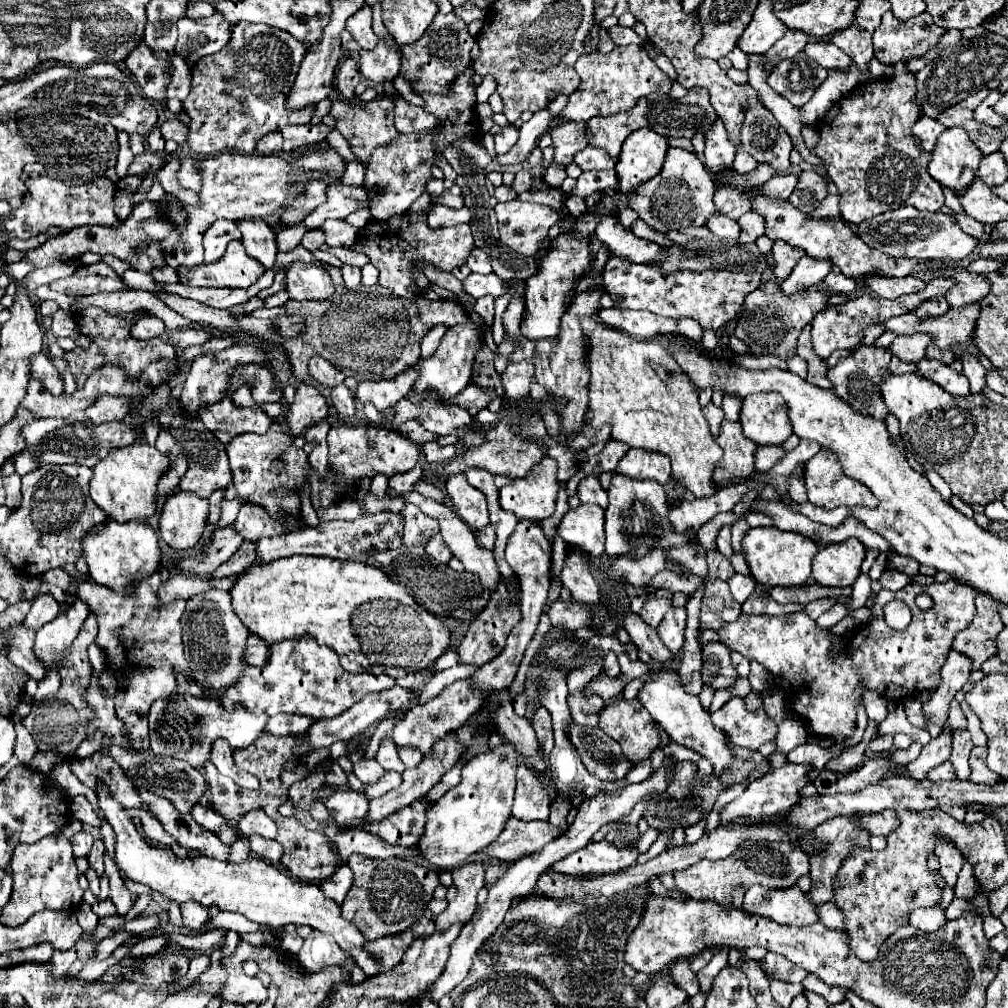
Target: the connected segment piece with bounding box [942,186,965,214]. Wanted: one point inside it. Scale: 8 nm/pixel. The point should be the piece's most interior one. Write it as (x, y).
(951, 201)

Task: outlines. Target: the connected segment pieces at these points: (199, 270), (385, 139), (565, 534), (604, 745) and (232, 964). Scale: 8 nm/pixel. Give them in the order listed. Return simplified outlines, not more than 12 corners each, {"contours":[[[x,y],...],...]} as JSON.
{"contours":[[[232,240],[214,264],[180,268],[190,286],[250,288],[266,272]],[[332,100],[330,114],[356,158],[398,138],[394,102]],[[570,510],[558,534],[590,558],[604,554],[604,510]],[[568,726],[586,770],[600,780],[632,768],[598,726]],[[240,942],[224,958],[228,980],[216,998],[222,1004],[260,1004],[268,998],[262,982],[242,972],[244,960],[266,952]]]}

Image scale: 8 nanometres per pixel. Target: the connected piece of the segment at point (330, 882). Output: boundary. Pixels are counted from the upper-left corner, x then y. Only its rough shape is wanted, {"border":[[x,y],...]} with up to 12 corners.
{"border":[[340,864],[328,880],[320,882],[328,898],[342,904],[348,894],[352,870]]}

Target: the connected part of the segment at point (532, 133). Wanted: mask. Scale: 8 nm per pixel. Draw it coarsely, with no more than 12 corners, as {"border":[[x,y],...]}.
{"border":[[536,112],[522,124],[520,138],[504,156],[502,166],[526,162],[548,130],[550,112]]}

